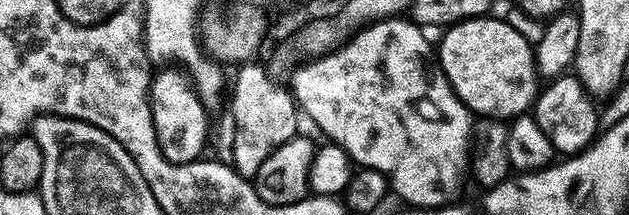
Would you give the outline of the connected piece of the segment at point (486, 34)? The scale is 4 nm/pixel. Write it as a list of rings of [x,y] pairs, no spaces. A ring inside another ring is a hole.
[[[481,16],[468,18],[465,22],[456,22],[443,31],[444,39],[438,42],[438,64],[444,69],[448,83],[462,99],[464,105],[473,115],[485,118],[511,120],[527,115],[533,109],[538,93],[538,71],[533,43],[522,36],[522,32],[514,32],[514,28],[503,17]]]

